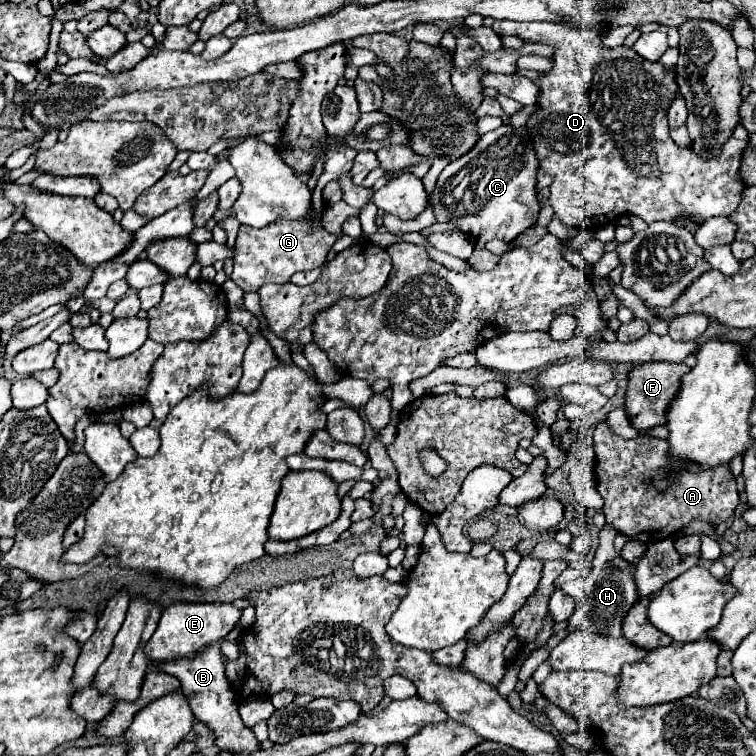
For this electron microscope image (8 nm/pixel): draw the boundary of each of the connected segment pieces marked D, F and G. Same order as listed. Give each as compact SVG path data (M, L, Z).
M494 21L492 23L492 31L498 33L500 37L504 35L516 35L524 41L538 41L538 43L551 45L554 49L554 67L552 71L544 72L544 75L536 81L540 85L540 99L538 99L538 111L532 113L530 121L528 121L528 129L532 135L532 141L536 145L536 153L540 159L540 173L552 173L554 175L554 183L550 185L550 203L554 207L554 215L558 215L558 219L568 225L568 227L580 227L587 229L598 228L598 221L614 221L620 215L638 215L642 217L646 223L654 223L654 221L674 221L676 217L692 217L696 223L702 223L710 217L716 215L730 215L734 213L734 209L740 205L742 199L742 189L746 187L746 183L740 179L740 165L742 165L742 153L748 149L748 141L738 141L738 139L730 139L726 143L726 149L722 149L722 155L718 159L706 161L704 157L694 155L692 149L682 149L678 147L670 135L668 135L668 119L666 119L666 109L670 109L672 101L678 97L678 83L676 83L676 73L668 67L664 67L662 63L652 63L646 61L644 57L640 57L634 49L628 49L624 45L608 49L602 43L602 35L598 31L590 31L590 29L576 29L576 27L568 27L568 25L558 25L552 22L518 22L518 21Z
M646 363L646 365L638 365L632 369L630 385L626 391L626 411L630 415L632 425L638 431L648 431L648 429L666 425L666 409L674 401L682 385L682 377L688 371L690 367L684 363Z
M310 211L302 219L278 219L262 229L250 229L240 226L236 239L236 257L234 257L234 273L232 281L242 291L256 291L264 283L288 283L290 277L298 271L318 269L326 263L326 255L336 243L336 235L328 233L322 225L312 229L314 211Z

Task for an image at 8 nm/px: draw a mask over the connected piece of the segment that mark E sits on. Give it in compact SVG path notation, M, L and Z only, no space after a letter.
M172 603L162 613L158 629L144 651L150 661L174 661L190 653L198 653L202 647L226 637L240 617L242 611L230 603Z

